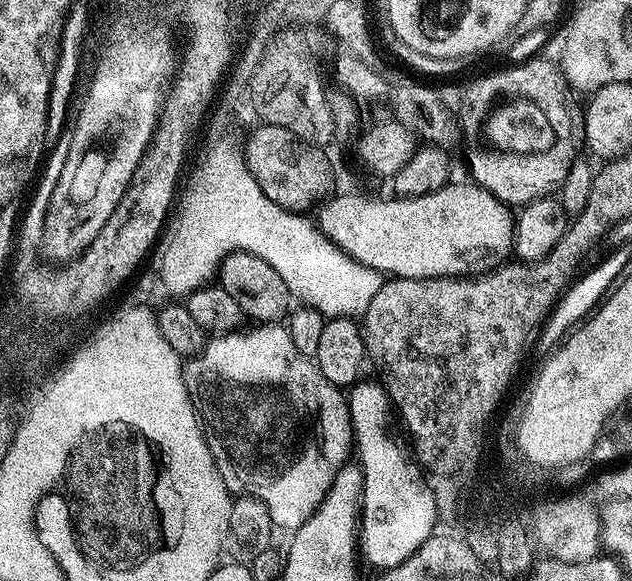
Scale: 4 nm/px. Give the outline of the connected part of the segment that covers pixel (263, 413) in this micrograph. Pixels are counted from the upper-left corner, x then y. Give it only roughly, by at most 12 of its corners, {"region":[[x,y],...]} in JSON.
{"region":[[257,324],[185,387],[230,495],[292,532],[354,445],[342,387]]}

